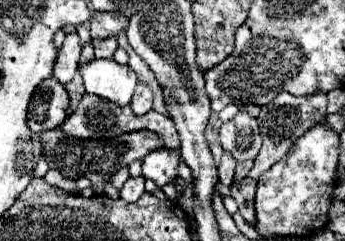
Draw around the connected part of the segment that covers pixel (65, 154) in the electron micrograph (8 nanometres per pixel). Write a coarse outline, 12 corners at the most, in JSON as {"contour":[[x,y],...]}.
{"contour":[[44,131],[50,169],[98,185],[164,147],[152,131],[114,139]]}

